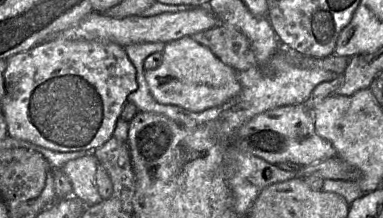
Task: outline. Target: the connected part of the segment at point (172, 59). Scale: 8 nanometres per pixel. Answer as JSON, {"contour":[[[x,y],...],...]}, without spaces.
{"contour":[[[191,36],[167,43],[162,54],[163,60],[158,68],[145,70],[150,92],[160,104],[176,105],[192,112],[202,112],[227,103],[241,90],[237,71],[224,64],[209,48]]]}

